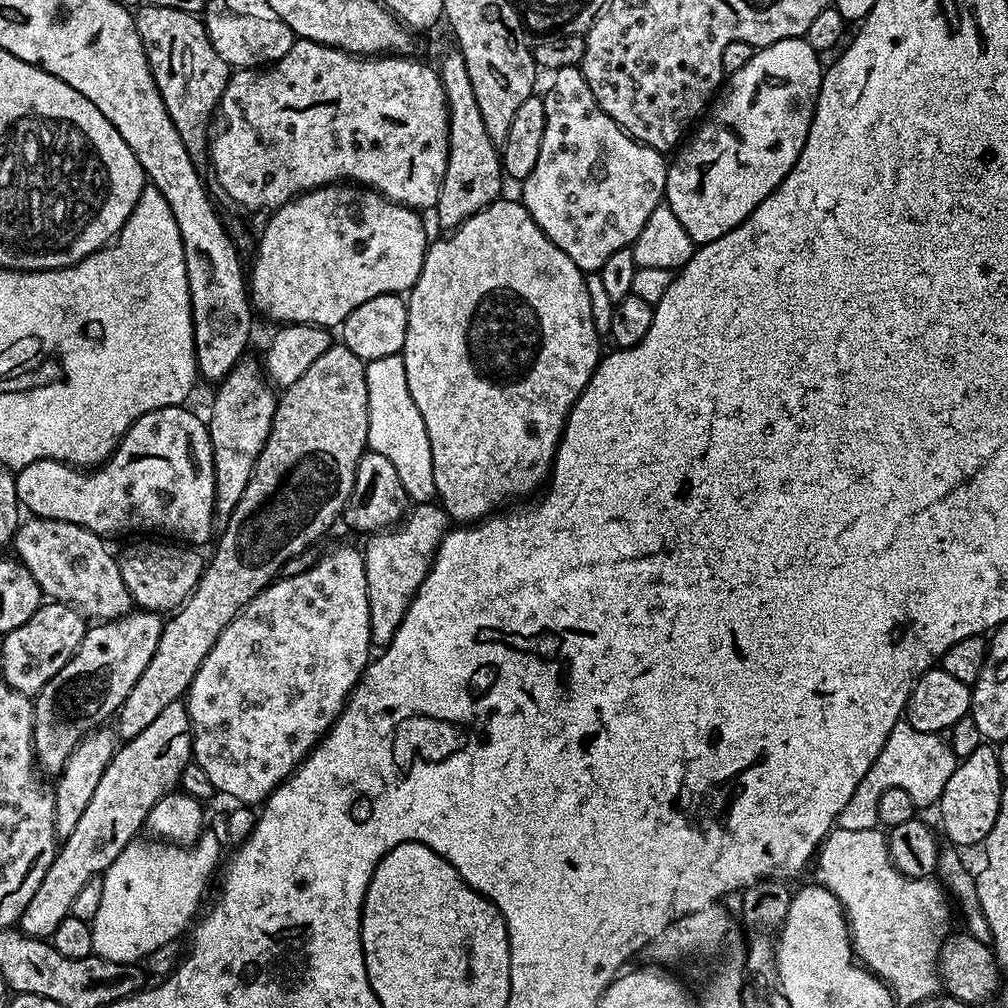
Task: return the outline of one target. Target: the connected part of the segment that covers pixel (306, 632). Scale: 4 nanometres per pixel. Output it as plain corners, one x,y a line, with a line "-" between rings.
344,544
333,552
324,552
317,564
305,573
294,577
277,579
263,588
254,599
245,606
222,630
218,642
210,650
210,654
202,662
198,674
192,679
186,693
186,707
188,716
192,720
192,755
194,762
206,772
210,782
222,797
229,796
244,806
260,806
267,800
278,785
283,784
292,775
305,756
315,748
321,736
340,716
340,711
348,702
348,696
356,689
356,684
364,674
364,669
370,663
374,645
370,634
370,606
368,605
368,591
366,590
366,570
364,569
364,554
359,547
351,548

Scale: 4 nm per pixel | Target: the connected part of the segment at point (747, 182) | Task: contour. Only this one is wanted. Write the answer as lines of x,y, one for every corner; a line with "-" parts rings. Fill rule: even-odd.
804,38
779,40
773,44
765,44
759,50
753,51
750,62
746,62
746,66
742,66
742,70
731,73
730,80
732,80
732,85
730,85
728,89
725,87
723,89
723,92
725,91
724,97
722,97
720,101
717,99
715,103
711,105
710,111
707,113
707,116
709,115
708,121
706,121
706,116
703,123
695,129
695,132
697,131
696,137
694,137
692,141
689,139
687,143
675,153
675,156
677,155
676,161
671,161
671,163
668,164
668,177
666,178
666,186
664,187
664,200
666,201
666,206
670,210
674,210
674,215
677,216
678,222
682,222
683,228
686,229
686,234
690,234
693,245
699,246
702,244
709,244
718,238
722,238
730,230
734,230
777,188
777,186
779,186
780,183
782,183
786,178
786,174
794,167
796,159
800,157
802,146
808,137
812,115
816,109
816,99
820,93
820,78
822,75
822,64
820,68
820,60
821,57
810,47
807,39

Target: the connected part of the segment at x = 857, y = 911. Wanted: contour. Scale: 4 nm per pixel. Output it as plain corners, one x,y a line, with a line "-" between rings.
837,826
824,837
814,860
815,883
822,885
844,907
848,918
848,931
852,938
855,959
863,964
873,976
883,980
896,998
897,1005
919,1006
924,1000
941,991
942,981
938,961
942,941
949,935
949,897
935,879
912,880
902,875
894,866
888,853
887,835
879,827
868,830
844,830

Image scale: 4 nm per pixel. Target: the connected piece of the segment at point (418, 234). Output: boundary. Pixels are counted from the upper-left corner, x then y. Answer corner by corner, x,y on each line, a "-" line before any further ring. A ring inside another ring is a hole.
344,182
328,184
324,188
315,188
312,192
305,192
303,196
296,197
281,208
275,209
269,215
268,223
263,225
260,236
260,249
256,252
256,261
250,264
250,299
252,307
257,313
265,312
268,316
280,320
276,322
287,322
290,324
321,324
322,327
332,330
343,325
347,316
351,314
362,302
370,302
370,298
378,298
382,294
404,294
416,284
420,271
424,265
424,256
428,253
430,235
424,229
420,221
421,213
414,208
407,208
404,204
395,204
387,200
375,190
361,190
356,186
349,186

